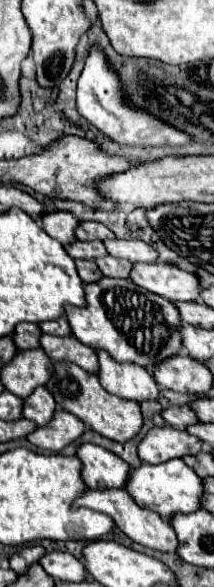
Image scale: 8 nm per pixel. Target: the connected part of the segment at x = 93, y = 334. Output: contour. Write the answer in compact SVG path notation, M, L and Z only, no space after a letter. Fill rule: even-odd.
M103 278L85 286L87 306L67 310L71 332L77 340L93 350L105 350L117 362L133 362L143 368L161 364L163 360L183 354L181 314L177 306L131 280Z

